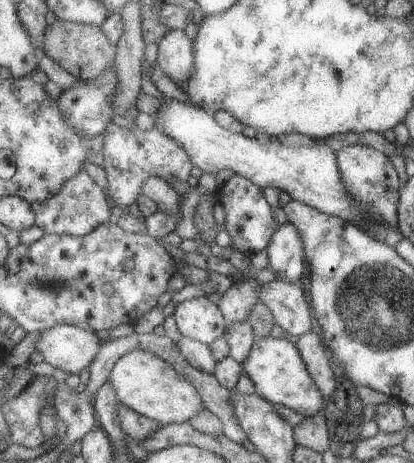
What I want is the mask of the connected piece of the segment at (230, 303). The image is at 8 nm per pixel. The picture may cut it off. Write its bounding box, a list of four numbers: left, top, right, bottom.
[219,280,259,326]

